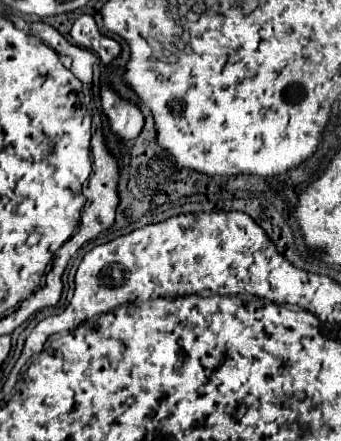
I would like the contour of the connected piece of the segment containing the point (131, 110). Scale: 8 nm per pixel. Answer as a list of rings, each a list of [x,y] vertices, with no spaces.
[[[101,86],[101,106],[109,118],[109,128],[119,142],[135,140],[143,128],[143,114],[137,106],[119,98],[107,86]]]

